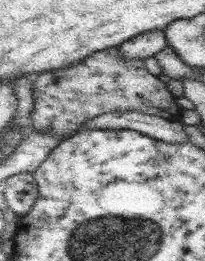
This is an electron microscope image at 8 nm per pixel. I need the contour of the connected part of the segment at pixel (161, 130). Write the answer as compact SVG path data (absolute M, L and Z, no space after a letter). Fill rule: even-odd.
M113 111L93 117L82 128L88 129L131 129L160 139L166 143L186 143L188 136L184 132L184 123L173 122L157 115L146 115L137 111Z

